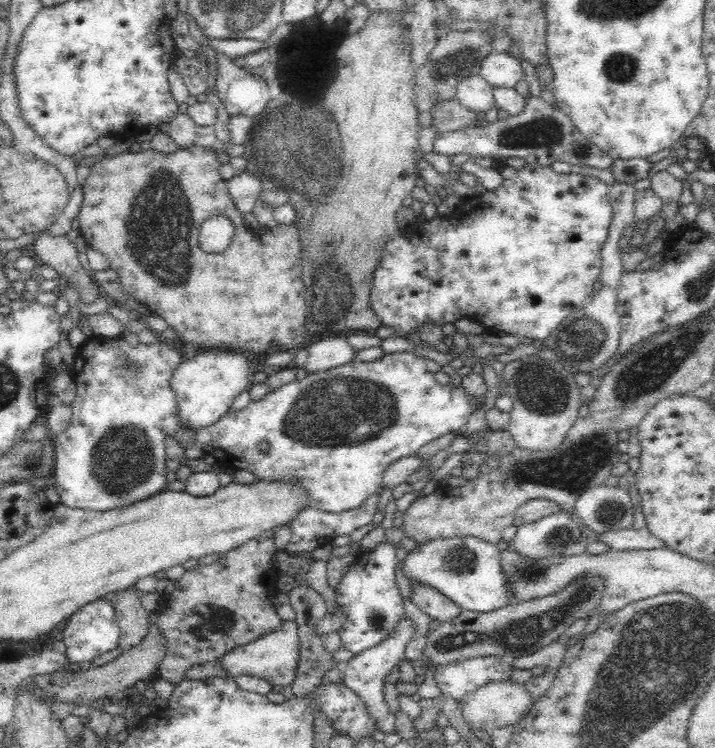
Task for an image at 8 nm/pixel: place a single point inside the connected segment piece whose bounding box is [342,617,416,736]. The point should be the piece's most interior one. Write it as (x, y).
(365, 673)

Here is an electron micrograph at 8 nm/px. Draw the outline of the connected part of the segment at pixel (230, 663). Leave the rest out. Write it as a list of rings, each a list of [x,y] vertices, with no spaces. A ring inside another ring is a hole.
[[[293,620],[283,621],[282,626],[274,632],[249,642],[247,645],[234,648],[231,652],[224,654],[222,658],[218,658],[216,663],[220,663],[224,667],[228,677],[238,678],[238,676],[250,675],[262,678],[273,686],[291,685],[295,680],[299,660],[297,628],[298,625]]]

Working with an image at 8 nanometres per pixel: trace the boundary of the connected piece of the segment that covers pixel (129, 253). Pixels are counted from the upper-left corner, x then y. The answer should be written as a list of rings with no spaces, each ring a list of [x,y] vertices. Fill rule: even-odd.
[[[194,144],[192,147],[178,149],[173,153],[144,151],[144,154],[117,154],[112,158],[104,157],[91,166],[91,171],[83,184],[83,202],[77,214],[80,232],[84,235],[86,242],[92,248],[100,251],[109,262],[110,270],[118,275],[118,280],[123,289],[134,296],[135,300],[147,308],[147,313],[162,316],[170,328],[177,332],[177,337],[185,342],[196,342],[203,348],[210,349],[232,349],[232,351],[248,352],[248,354],[260,354],[263,352],[287,351],[298,346],[306,338],[306,296],[302,288],[300,278],[300,239],[299,230],[293,223],[278,223],[276,228],[258,229],[247,228],[243,214],[234,206],[228,193],[226,181],[220,177],[218,169],[221,163],[216,159],[214,149],[201,147]],[[217,214],[223,214],[229,218],[234,225],[234,236],[232,244],[220,252],[220,254],[206,254],[198,246],[198,232],[204,220],[212,218]]]

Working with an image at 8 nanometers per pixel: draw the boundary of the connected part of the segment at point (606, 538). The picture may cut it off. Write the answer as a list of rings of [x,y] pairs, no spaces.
[[[626,528],[626,530],[614,530],[614,532],[604,532],[604,534],[590,533],[592,540],[604,543],[617,551],[659,549],[665,547],[664,542],[656,539],[647,528],[636,530],[636,528]]]

